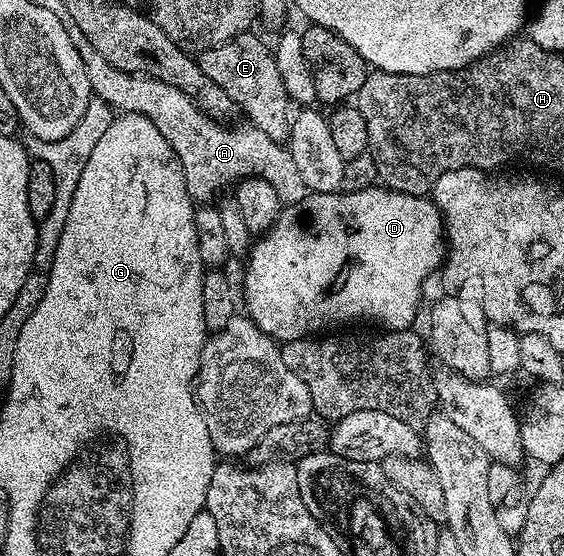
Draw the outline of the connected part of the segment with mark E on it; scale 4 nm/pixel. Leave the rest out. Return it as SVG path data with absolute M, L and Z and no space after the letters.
M246 31L240 33L239 36L231 38L227 43L217 45L214 49L203 51L197 58L197 66L203 71L203 75L207 75L219 87L223 87L223 91L227 91L227 95L232 99L234 106L238 110L242 109L246 113L248 124L254 125L259 131L263 131L263 135L271 135L271 139L285 143L288 142L291 124L291 102L287 95L287 87L283 87L283 79L279 75L279 67L273 58L274 50L269 49L257 37L252 37L252 32Z

